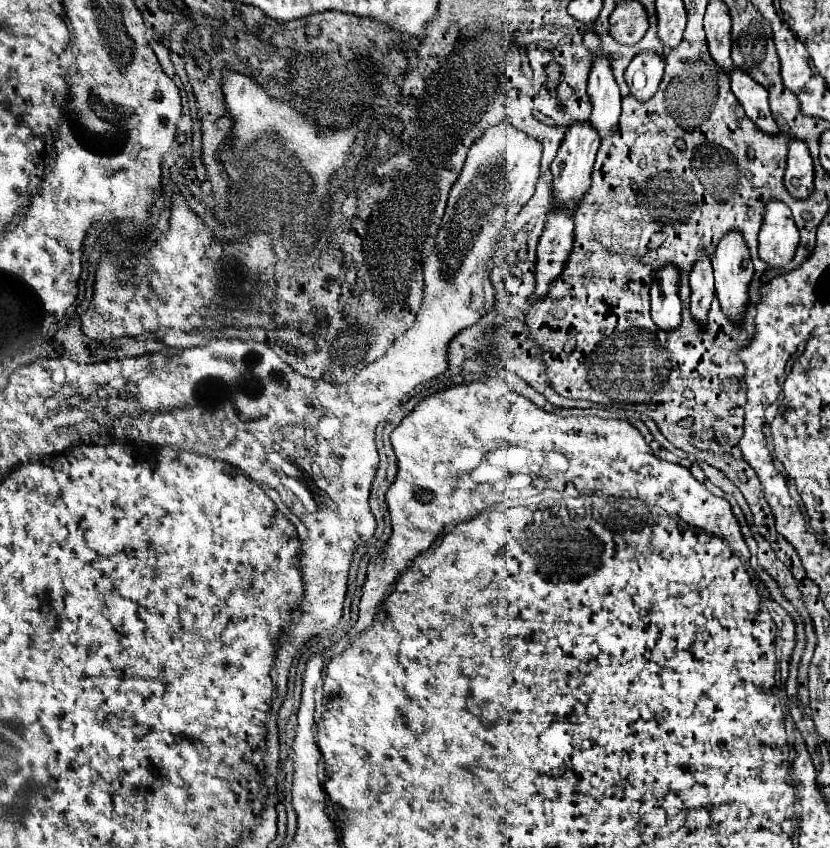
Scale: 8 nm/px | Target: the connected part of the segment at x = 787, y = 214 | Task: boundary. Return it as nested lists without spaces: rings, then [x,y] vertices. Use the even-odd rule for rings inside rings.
[[[772,199],[764,211],[760,227],[760,257],[772,267],[786,265],[798,247],[798,227],[794,223],[790,207]]]

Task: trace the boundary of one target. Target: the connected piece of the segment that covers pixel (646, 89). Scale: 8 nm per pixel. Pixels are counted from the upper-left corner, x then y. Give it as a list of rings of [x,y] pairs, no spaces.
[[[640,51],[626,69],[626,83],[638,101],[648,101],[664,75],[664,57],[656,51]]]

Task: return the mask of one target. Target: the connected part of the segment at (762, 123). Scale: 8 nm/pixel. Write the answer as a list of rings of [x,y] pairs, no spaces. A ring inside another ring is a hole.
[[[736,65],[730,71],[730,79],[732,79],[732,93],[742,103],[748,119],[752,119],[758,125],[758,129],[764,133],[770,135],[778,133],[778,125],[768,105],[768,91]]]

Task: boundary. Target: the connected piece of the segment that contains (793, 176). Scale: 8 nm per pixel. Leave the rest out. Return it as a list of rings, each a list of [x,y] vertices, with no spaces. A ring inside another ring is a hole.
[[[792,139],[788,147],[788,169],[784,183],[794,197],[808,197],[814,187],[814,165],[804,141]]]

